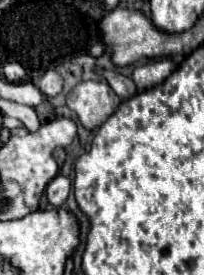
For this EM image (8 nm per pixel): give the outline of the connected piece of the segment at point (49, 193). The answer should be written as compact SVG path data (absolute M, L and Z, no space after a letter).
M62 173L56 175L56 177L48 183L48 187L46 187L46 197L48 197L48 201L50 201L52 205L60 207L60 205L68 199L70 187L72 187L70 177L66 177L66 175L62 175Z

